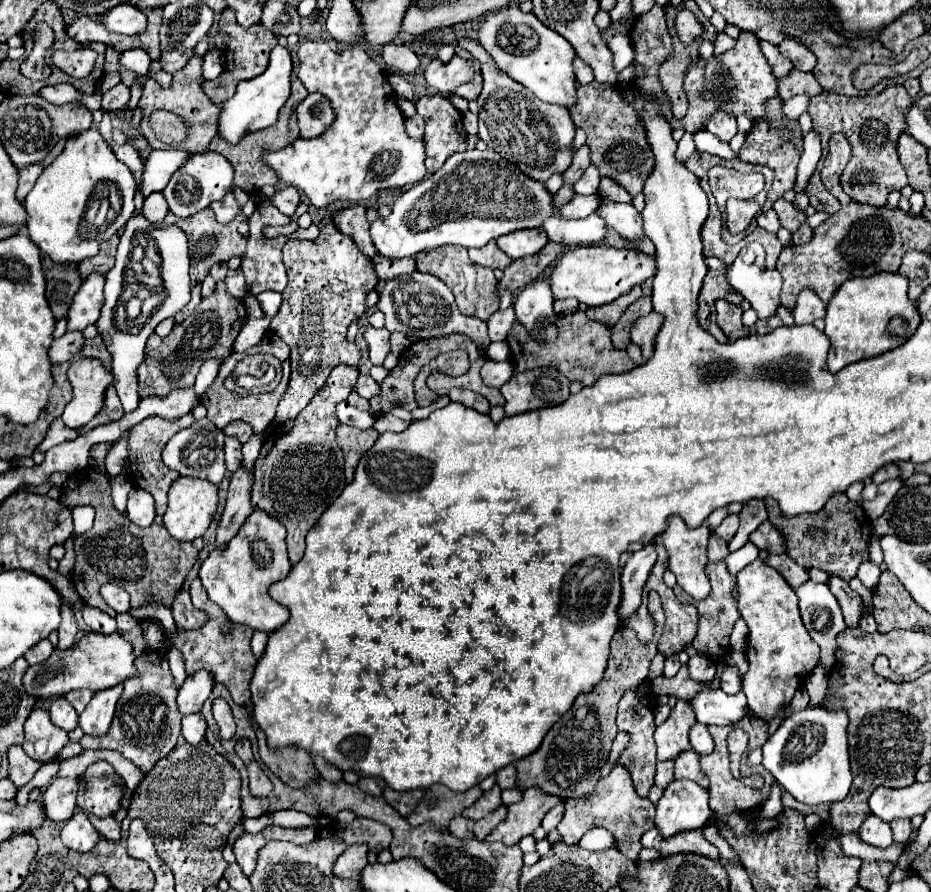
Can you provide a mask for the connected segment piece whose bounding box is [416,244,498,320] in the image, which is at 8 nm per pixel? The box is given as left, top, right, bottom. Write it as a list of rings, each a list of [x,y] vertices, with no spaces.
[[[448,244],[448,246],[432,248],[428,252],[420,252],[416,256],[416,268],[418,268],[418,272],[434,274],[440,280],[444,280],[446,286],[454,292],[456,304],[458,304],[462,314],[486,320],[494,310],[498,310],[498,298],[492,296],[492,288],[496,286],[496,276],[492,272],[492,268],[472,264],[472,260],[468,258],[468,252],[466,252],[464,246]]]

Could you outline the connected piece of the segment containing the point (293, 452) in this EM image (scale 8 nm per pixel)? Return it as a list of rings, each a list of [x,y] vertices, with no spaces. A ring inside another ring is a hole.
[[[336,366],[324,388],[316,398],[292,420],[290,432],[280,424],[272,430],[272,438],[264,442],[260,456],[256,460],[254,472],[256,478],[262,480],[262,498],[254,498],[252,488],[252,506],[254,510],[266,510],[270,516],[280,520],[288,530],[288,556],[290,562],[296,564],[304,554],[304,536],[318,522],[322,512],[340,496],[346,486],[346,478],[342,472],[342,452],[336,444],[336,404],[346,400],[354,390],[358,380],[358,370],[352,366]]]

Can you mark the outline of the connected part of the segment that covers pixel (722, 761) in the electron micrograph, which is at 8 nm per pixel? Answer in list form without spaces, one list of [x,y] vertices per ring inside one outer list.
[[[708,726],[708,732],[712,734],[714,738],[714,752],[710,756],[700,756],[700,766],[704,770],[704,774],[708,776],[710,780],[710,808],[718,814],[728,814],[728,812],[746,812],[750,808],[758,808],[764,804],[764,800],[768,798],[770,794],[770,786],[772,786],[772,778],[766,778],[766,784],[762,790],[754,790],[754,788],[748,788],[744,786],[740,780],[732,778],[732,772],[730,772],[730,754],[728,754],[728,748],[726,748],[726,738],[730,734],[732,726]]]

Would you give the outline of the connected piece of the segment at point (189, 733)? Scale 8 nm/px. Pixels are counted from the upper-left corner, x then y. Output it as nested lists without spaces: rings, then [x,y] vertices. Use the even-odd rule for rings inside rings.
[[[200,712],[182,718],[182,736],[186,738],[188,744],[198,744],[204,738],[204,734],[206,734],[206,720]]]

